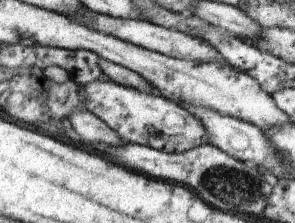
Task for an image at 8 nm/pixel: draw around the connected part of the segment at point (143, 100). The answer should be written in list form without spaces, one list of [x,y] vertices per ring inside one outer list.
[[[110,79],[85,84],[84,94],[87,110],[106,122],[126,143],[146,145],[166,153],[183,153],[209,144],[202,120],[162,95],[144,94]]]

